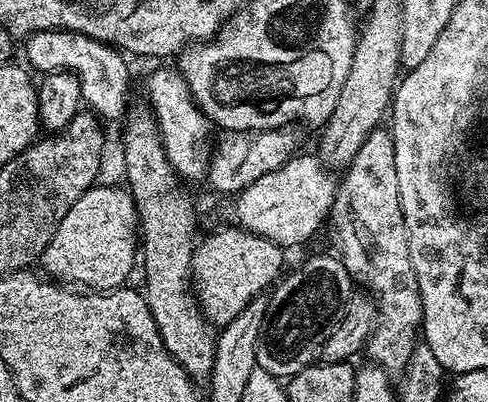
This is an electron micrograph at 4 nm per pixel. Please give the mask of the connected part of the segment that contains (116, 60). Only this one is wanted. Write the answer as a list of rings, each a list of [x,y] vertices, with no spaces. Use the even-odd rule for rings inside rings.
[[[58,28],[31,34],[27,37],[27,44],[33,51],[28,67],[34,73],[72,72],[81,83],[82,101],[102,121],[120,121],[124,117],[131,100],[129,97],[129,68],[125,65],[126,57],[118,49],[104,44],[101,40],[91,38],[87,34],[68,32]]]

